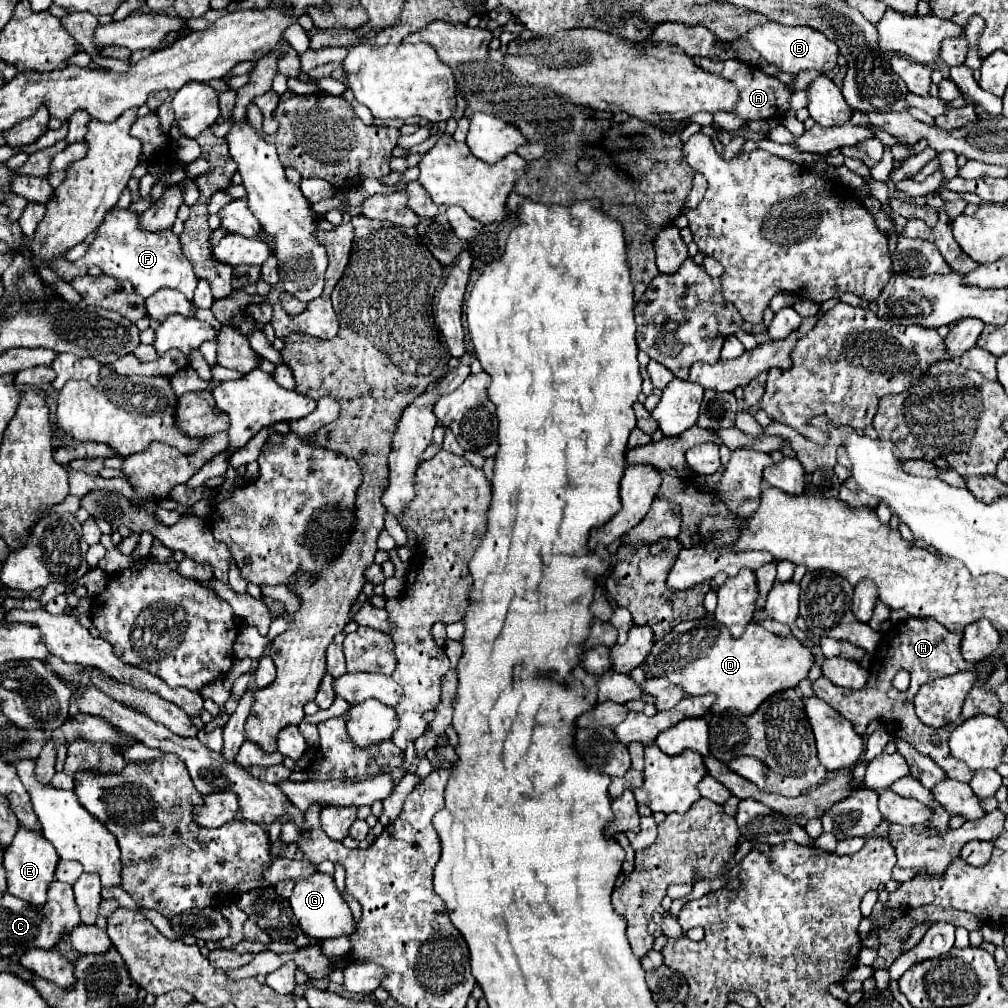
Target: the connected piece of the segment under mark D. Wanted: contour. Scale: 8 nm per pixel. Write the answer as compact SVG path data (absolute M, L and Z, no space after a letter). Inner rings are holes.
M706 616L702 620L682 622L658 640L652 646L642 670L650 678L668 678L690 696L714 694L716 702L712 704L710 714L730 708L736 708L742 714L752 714L770 694L796 688L808 674L812 660L814 656L810 648L804 648L794 636L780 638L764 630L760 624L750 622L744 634L734 640L724 624Z

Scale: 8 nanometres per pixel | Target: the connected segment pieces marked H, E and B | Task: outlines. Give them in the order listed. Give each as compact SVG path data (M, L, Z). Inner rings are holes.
M908 618L908 620L900 620L896 622L882 638L876 656L872 658L872 676L868 678L866 686L862 690L848 690L832 684L830 680L826 680L824 676L820 676L814 682L814 692L816 698L824 700L826 704L830 704L834 710L838 710L846 720L852 722L854 730L862 736L866 732L866 726L878 718L890 736L898 736L908 740L914 748L918 748L918 752L930 756L950 778L962 780L962 782L970 782L972 778L972 770L960 762L954 760L950 750L948 750L948 740L946 736L950 734L946 728L930 728L926 724L922 724L916 714L914 714L914 694L918 692L918 688L930 680L936 678L944 678L950 674L956 674L958 670L968 670L972 668L972 664L962 660L962 652L960 652L960 642L962 636L958 632L950 632L946 630L942 624L934 622L934 620L922 620L922 618ZM906 670L912 676L910 688L906 692L898 692L892 686L892 678L896 676L896 672ZM898 694L902 694L902 700L898 700ZM932 736L940 736L940 742L934 744Z
M20 824L12 844L4 850L4 868L8 876L8 892L16 898L22 898L32 904L44 904L46 902L46 890L48 884L54 880L54 870L58 864L58 854L48 840L36 830L28 830L24 824Z
M766 22L750 28L740 38L746 44L750 44L768 64L790 74L796 74L800 70L810 70L810 68L818 72L830 72L836 66L836 58L838 58L838 46L830 42L822 32L816 32L814 28L808 26L782 26L776 22Z

